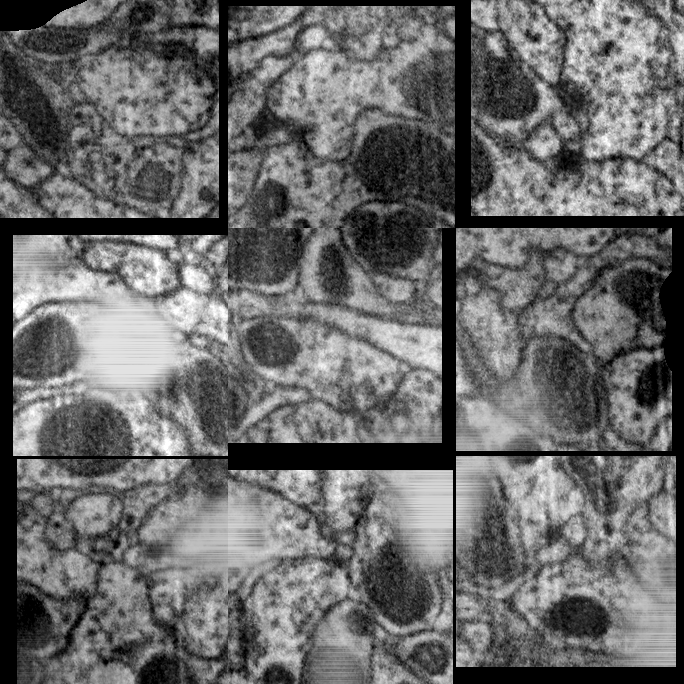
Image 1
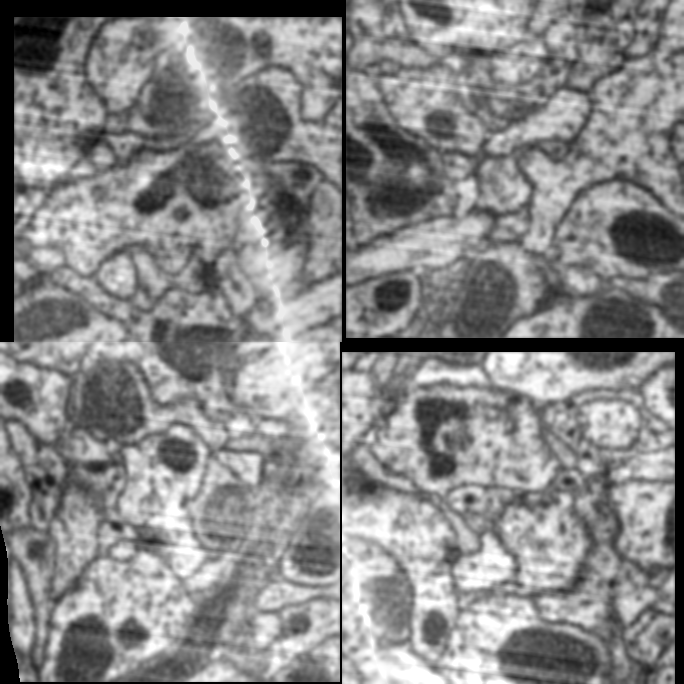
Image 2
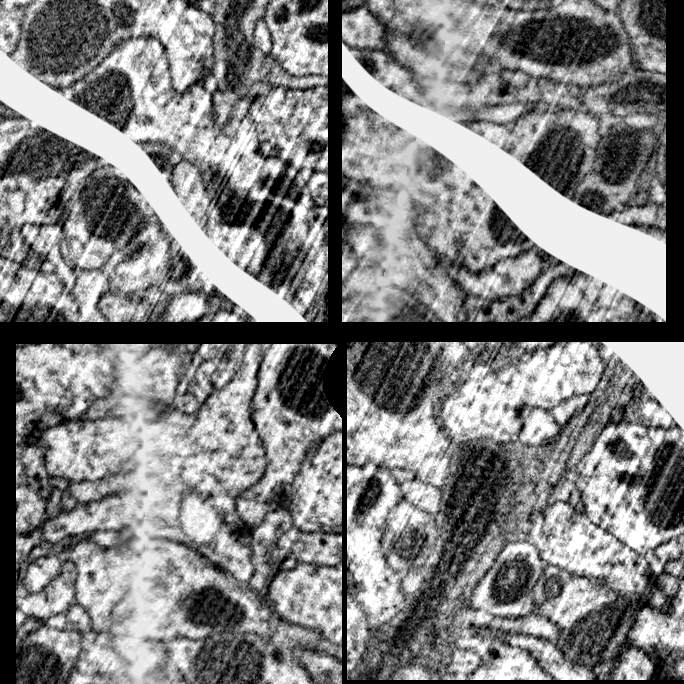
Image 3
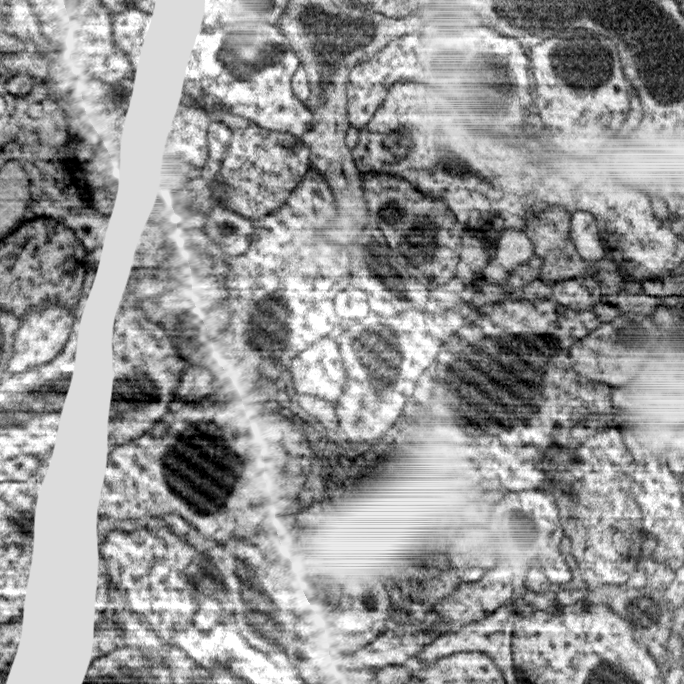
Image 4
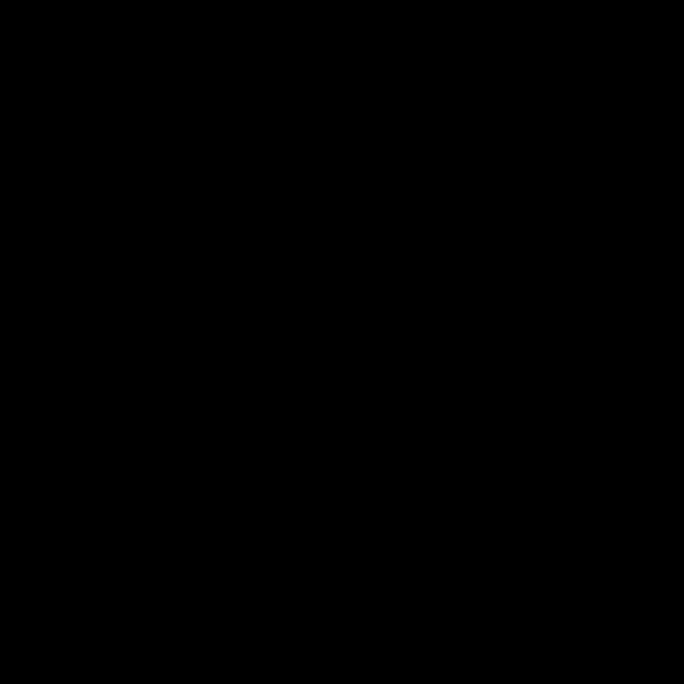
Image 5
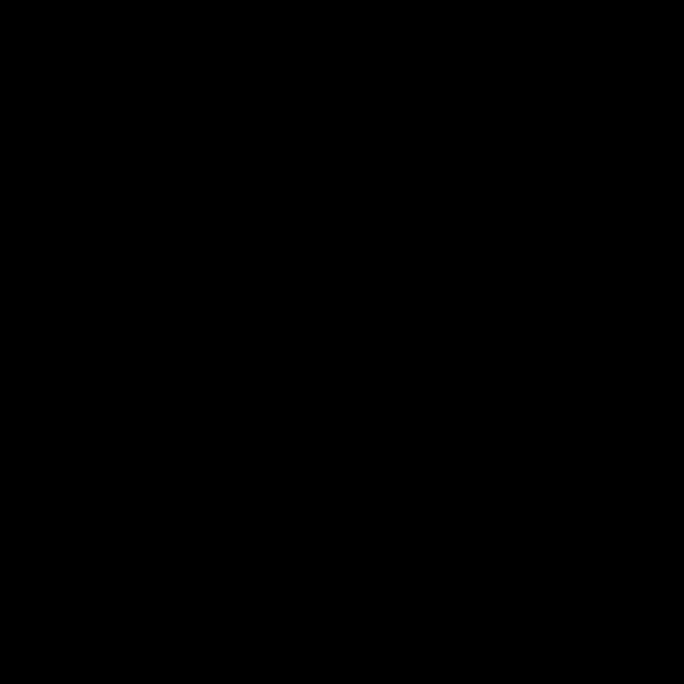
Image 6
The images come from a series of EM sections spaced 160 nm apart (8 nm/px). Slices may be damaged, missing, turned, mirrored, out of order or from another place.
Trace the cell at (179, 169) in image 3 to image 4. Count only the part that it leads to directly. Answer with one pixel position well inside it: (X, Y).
(330, 33)

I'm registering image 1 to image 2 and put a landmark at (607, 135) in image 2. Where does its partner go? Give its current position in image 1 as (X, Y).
(63, 249)

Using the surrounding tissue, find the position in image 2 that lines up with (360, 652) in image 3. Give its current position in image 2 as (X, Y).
(183, 623)

